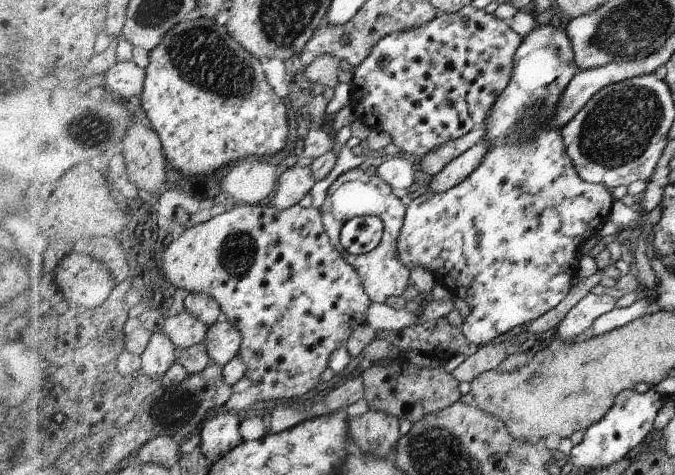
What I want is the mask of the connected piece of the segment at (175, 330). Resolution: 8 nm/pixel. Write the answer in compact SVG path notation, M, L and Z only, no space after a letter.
M184 311L175 317L170 317L163 325L162 332L166 333L176 343L180 352L204 343L209 335L209 327L205 322Z

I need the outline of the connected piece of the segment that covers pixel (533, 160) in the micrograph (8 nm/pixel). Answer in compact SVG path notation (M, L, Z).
M565 23L561 26L551 26L551 24L544 27L537 26L526 35L525 42L517 50L512 80L509 82L508 88L497 98L496 104L489 110L488 117L485 118L487 125L485 125L485 133L480 142L487 143L487 151L482 162L464 180L461 180L460 184L454 185L450 190L443 193L426 192L412 199L400 236L397 238L398 258L406 268L409 268L410 272L418 267L429 270L434 275L437 284L442 284L450 291L452 298L466 301L470 311L460 328L463 335L478 346L492 344L518 330L530 328L533 320L542 315L548 315L549 310L558 306L566 298L570 282L578 276L578 262L580 262L578 248L582 246L584 240L598 235L610 216L612 194L606 190L605 184L588 184L585 179L581 178L572 159L567 155L562 128L552 126L552 118L555 116L554 108L566 92L569 82L580 72L573 51L573 43L566 34L566 27Z

